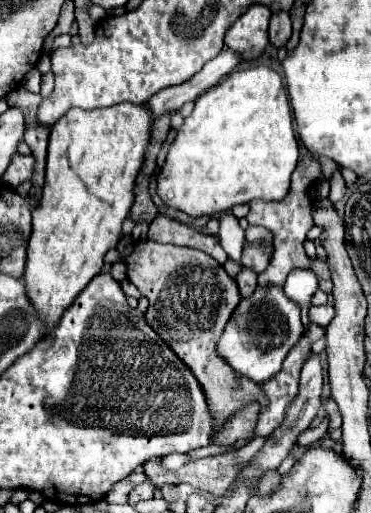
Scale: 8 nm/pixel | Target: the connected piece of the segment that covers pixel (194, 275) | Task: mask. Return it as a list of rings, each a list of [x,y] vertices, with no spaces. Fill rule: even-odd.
[[[155,240],[135,244],[133,254],[127,256],[125,262],[127,278],[149,300],[145,312],[147,324],[161,340],[165,340],[165,344],[169,344],[169,348],[173,348],[193,376],[197,376],[197,382],[209,400],[209,410],[213,412],[213,432],[219,432],[235,412],[253,402],[259,404],[259,410],[265,408],[265,392],[261,392],[257,384],[233,374],[215,352],[217,340],[241,300],[235,278],[231,278],[217,260],[201,250],[161,244]]]

